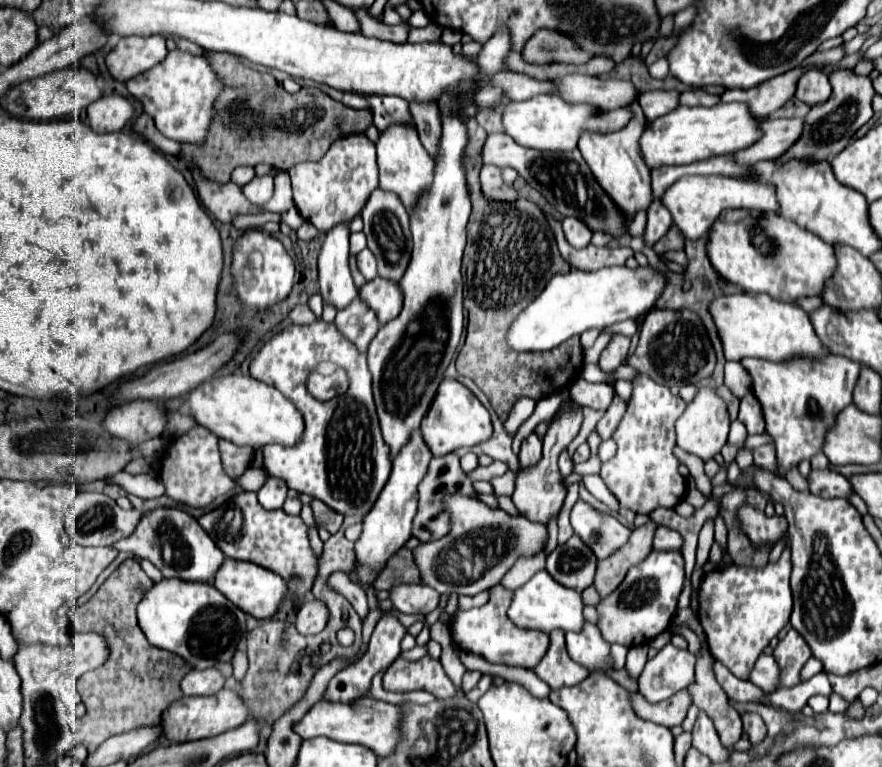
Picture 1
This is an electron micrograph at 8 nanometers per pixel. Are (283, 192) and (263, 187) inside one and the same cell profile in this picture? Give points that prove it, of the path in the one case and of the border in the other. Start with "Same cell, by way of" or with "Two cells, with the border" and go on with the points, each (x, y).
Two cells, with the border (260, 209), (264, 205), (266, 205), (266, 203), (269, 203), (270, 199), (272, 199), (272, 197), (274, 196), (274, 177)

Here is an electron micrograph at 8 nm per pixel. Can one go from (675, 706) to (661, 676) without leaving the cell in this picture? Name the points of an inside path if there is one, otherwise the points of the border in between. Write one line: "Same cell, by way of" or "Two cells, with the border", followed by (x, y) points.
Two cells, with the border (637, 692), (642, 693), (650, 703), (659, 703), (675, 695), (678, 691), (687, 689)

